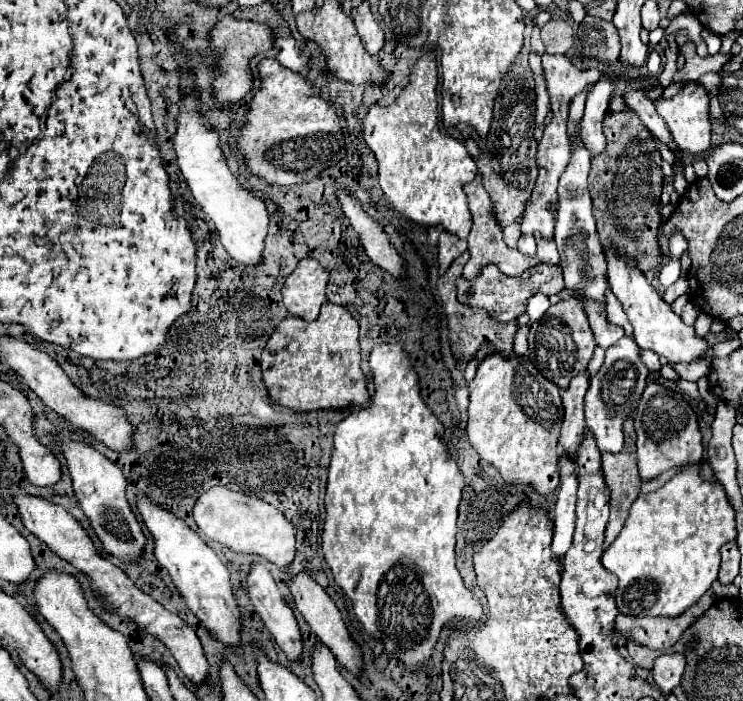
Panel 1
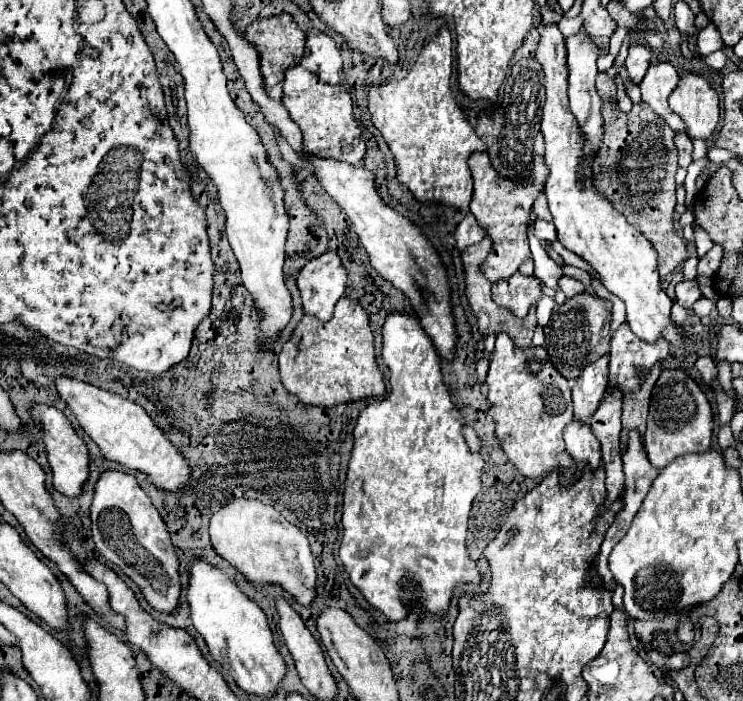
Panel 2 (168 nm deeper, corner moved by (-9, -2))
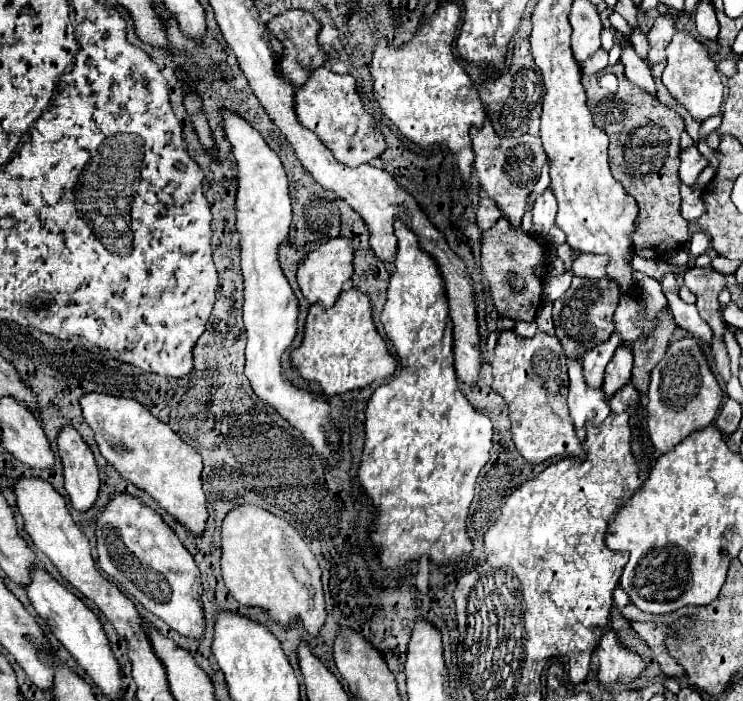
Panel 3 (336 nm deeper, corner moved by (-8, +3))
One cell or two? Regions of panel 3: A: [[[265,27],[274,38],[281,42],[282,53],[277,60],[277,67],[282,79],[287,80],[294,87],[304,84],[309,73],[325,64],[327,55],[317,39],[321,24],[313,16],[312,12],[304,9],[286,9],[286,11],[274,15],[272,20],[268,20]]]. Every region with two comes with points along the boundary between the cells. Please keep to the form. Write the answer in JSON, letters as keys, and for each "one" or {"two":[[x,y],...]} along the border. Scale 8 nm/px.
{"A":"one"}

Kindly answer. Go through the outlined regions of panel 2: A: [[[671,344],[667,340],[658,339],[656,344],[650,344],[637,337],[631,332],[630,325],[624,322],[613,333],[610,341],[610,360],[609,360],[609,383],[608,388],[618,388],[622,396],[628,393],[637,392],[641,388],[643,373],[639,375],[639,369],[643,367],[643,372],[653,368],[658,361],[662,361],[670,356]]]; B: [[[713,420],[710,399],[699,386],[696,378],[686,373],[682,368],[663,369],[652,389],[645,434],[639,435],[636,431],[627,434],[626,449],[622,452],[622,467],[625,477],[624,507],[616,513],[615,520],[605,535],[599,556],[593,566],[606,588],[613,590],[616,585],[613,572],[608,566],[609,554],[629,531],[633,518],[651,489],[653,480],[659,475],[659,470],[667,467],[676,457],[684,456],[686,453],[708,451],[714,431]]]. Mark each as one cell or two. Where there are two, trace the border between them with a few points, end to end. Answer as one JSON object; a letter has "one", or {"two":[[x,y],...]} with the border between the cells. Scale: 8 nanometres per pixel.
{"A":"one","B":{"two":[[641,435],[645,455],[658,470]]}}

